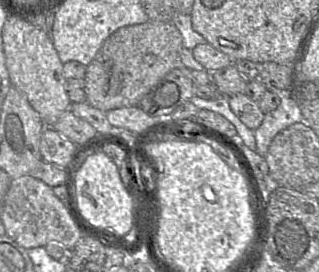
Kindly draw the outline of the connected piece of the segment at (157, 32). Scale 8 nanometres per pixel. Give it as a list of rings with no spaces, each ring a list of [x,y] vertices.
[[[147,21],[118,29],[104,41],[87,66],[84,77],[87,103],[104,113],[137,106],[167,73],[182,67],[182,48],[182,35],[173,22]]]

